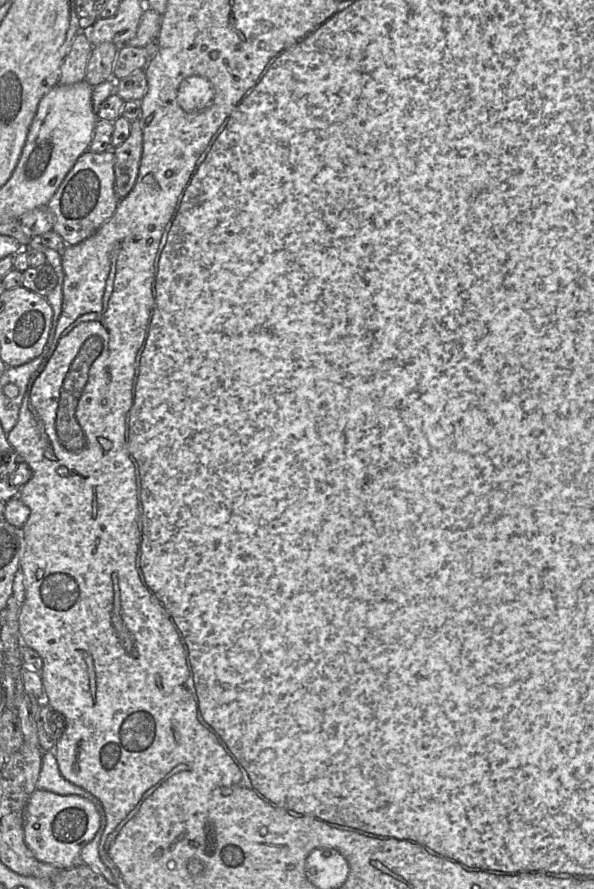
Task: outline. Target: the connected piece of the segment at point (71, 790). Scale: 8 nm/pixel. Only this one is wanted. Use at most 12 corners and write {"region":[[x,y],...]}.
{"region":[[52,751],[43,753],[36,789],[78,795],[95,804],[85,789],[66,780]]}

